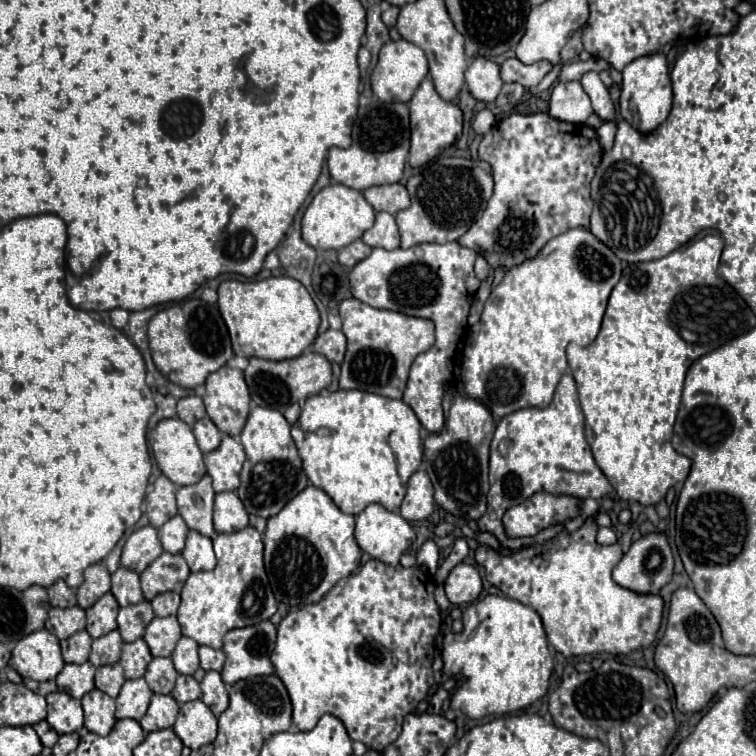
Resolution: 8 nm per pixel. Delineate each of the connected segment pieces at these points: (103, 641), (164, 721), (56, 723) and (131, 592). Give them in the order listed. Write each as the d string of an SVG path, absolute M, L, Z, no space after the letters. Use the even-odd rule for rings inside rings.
M112 630L110 634L104 634L92 642L90 662L96 668L104 664L114 664L120 660L120 648L122 648L122 636L118 630Z
M154 694L150 700L150 708L140 720L144 732L154 732L156 728L170 728L178 716L178 702L172 696Z
M52 692L46 696L48 702L48 724L58 734L78 732L84 728L84 712L80 700L68 696L66 692Z
M120 566L112 574L112 594L116 596L120 606L142 602L144 594L140 590L140 576L136 572Z

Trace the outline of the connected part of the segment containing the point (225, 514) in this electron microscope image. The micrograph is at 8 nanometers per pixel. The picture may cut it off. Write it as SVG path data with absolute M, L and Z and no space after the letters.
M220 492L214 500L214 530L236 532L248 526L248 512L236 492Z

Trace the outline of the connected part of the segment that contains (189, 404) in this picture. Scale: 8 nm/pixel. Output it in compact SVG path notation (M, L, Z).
M186 396L178 402L178 418L182 422L186 422L188 426L194 426L198 420L202 420L206 416L206 410L204 410L204 404L202 404L202 398L198 396Z

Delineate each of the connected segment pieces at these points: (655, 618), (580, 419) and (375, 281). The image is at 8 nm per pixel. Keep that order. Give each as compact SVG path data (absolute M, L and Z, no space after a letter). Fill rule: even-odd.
M588 518L576 532L560 532L554 540L542 546L530 546L514 556L500 556L490 548L480 546L476 550L476 562L486 570L490 584L498 586L506 596L534 608L544 624L548 642L564 656L584 656L584 654L630 654L638 648L648 648L656 640L656 632L662 622L664 600L656 596L640 596L628 588L620 588L612 580L612 568L620 562L620 546L602 546L596 542L598 526Z
M564 374L556 386L556 394L550 406L546 408L524 408L504 416L496 428L496 434L490 444L489 459L490 492L488 492L488 510L478 520L478 528L484 532L492 532L504 546L519 550L528 544L544 542L554 538L560 530L564 530L563 523L550 526L538 532L532 538L508 538L502 526L502 514L524 502L536 492L548 492L554 496L572 496L576 500L584 498L604 498L612 492L608 478L596 466L590 446L584 438L584 416L576 392L576 382L572 374ZM500 440L510 440L512 448L506 458L496 452Z
M458 242L446 244L418 244L408 250L396 248L392 252L384 248L374 248L370 256L358 262L350 272L352 296L384 310L396 310L408 316L430 318L436 324L436 342L430 350L422 352L408 376L408 386L404 390L404 402L416 412L420 424L428 432L440 432L444 426L442 396L448 382L454 382L460 374L464 338L468 332L468 312L474 294L480 286L474 276L476 252L460 246Z

